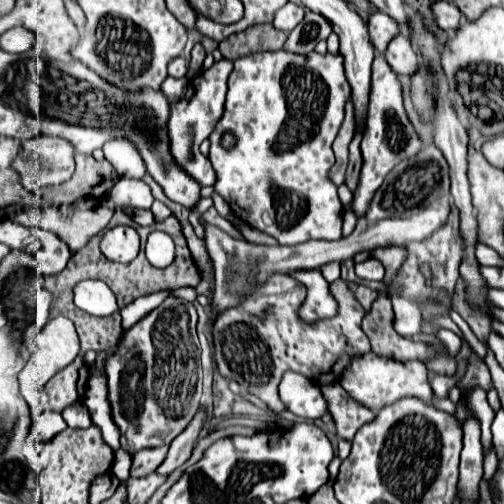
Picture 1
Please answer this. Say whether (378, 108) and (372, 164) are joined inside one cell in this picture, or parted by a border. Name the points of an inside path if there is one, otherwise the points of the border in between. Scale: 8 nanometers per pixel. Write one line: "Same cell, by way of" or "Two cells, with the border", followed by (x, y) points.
Same cell, by way of (372, 141)

